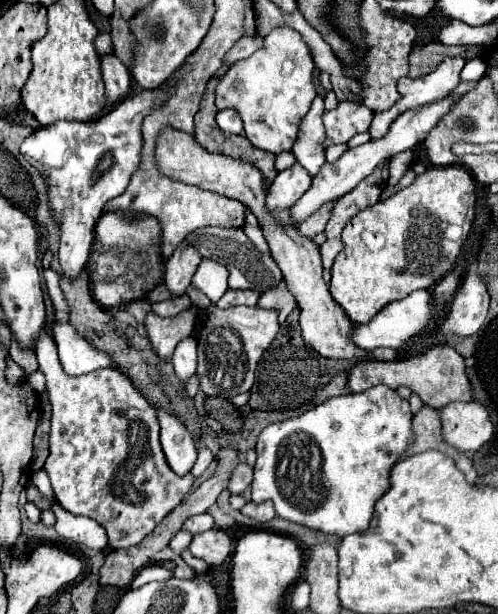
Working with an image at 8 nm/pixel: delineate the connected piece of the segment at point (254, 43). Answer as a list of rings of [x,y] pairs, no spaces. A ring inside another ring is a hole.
[[[256,34],[256,36],[244,36],[244,38],[240,38],[240,40],[234,44],[234,48],[226,54],[224,62],[234,64],[234,62],[238,62],[238,60],[248,58],[254,50],[260,50],[260,48],[262,48],[262,42],[264,42],[264,38],[258,36],[258,34]]]

